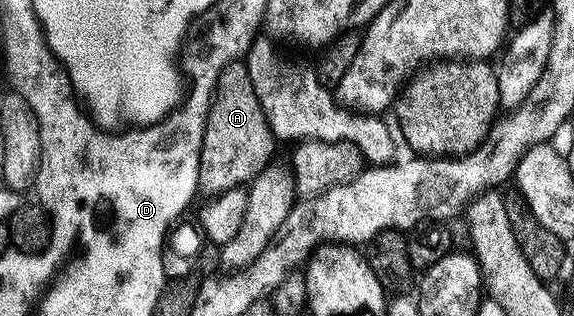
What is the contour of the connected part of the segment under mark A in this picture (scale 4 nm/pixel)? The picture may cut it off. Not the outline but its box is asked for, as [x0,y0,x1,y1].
[200,63,278,198]

